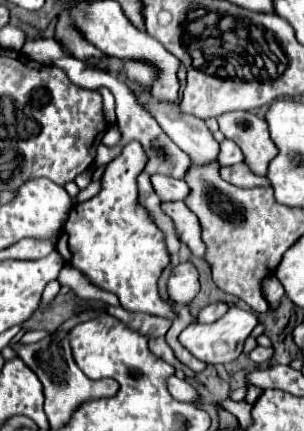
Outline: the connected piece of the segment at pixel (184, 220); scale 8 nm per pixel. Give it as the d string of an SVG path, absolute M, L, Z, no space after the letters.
M182 201L162 203L162 209L174 219L176 229L180 233L180 239L190 247L192 255L198 259L204 259L206 245L200 237L200 221L196 221L196 215Z

